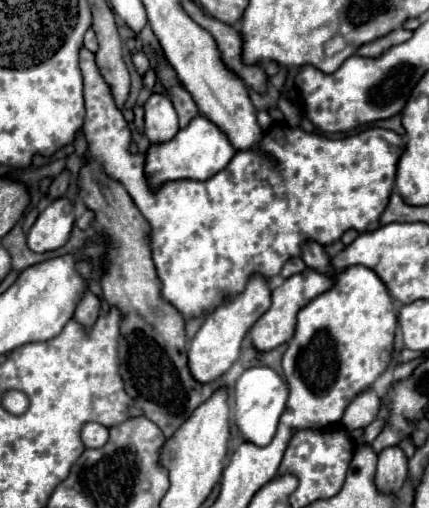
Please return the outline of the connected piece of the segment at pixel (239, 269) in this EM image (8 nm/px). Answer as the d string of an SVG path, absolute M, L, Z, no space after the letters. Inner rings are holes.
M81 46L81 52L79 52L79 60L81 60L81 72L83 72L83 80L85 80L85 106L87 106L87 122L83 124L83 134L85 134L85 140L87 140L87 156L93 156L93 160L97 160L101 166L103 166L103 172L121 182L125 186L125 190L129 192L129 196L133 198L135 206L141 210L141 214L149 220L151 224L151 246L153 246L153 260L155 260L155 266L157 266L157 274L163 282L163 298L169 300L185 318L193 318L193 316L201 316L201 314L209 314L215 306L219 306L227 296L235 296L239 294L249 276L251 274L263 274L267 278L275 276L281 272L283 264L287 262L287 258L293 258L293 256L299 256L301 254L301 248L297 248L297 244L301 244L301 240L317 240L319 244L333 244L335 240L341 238L343 232L347 232L349 228L355 228L357 232L375 232L381 224L379 224L379 218L383 214L383 210L387 208L389 204L389 196L391 196L391 190L393 190L393 184L395 184L395 166L405 150L405 144L401 140L399 134L391 132L391 130L383 130L383 128L369 128L369 130L363 130L355 136L347 136L347 138L341 138L341 140L327 140L325 136L319 136L319 134L307 134L303 132L301 128L287 128L285 122L275 122L267 132L265 132L265 138L261 142L261 150L263 152L269 152L269 156L263 156L263 154L257 154L257 152L237 152L233 156L233 160L227 164L225 170L221 170L219 174L215 174L213 178L209 180L203 180L203 182L197 182L197 180L175 180L175 182L167 182L163 184L159 190L149 190L149 184L147 184L147 176L145 176L145 156L141 154L131 154L129 152L129 144L131 144L131 132L129 132L129 126L121 114L121 110L117 108L115 100L113 100L113 94L111 94L111 88L109 84L103 80L97 64L95 64L95 54L89 52L85 46Z

